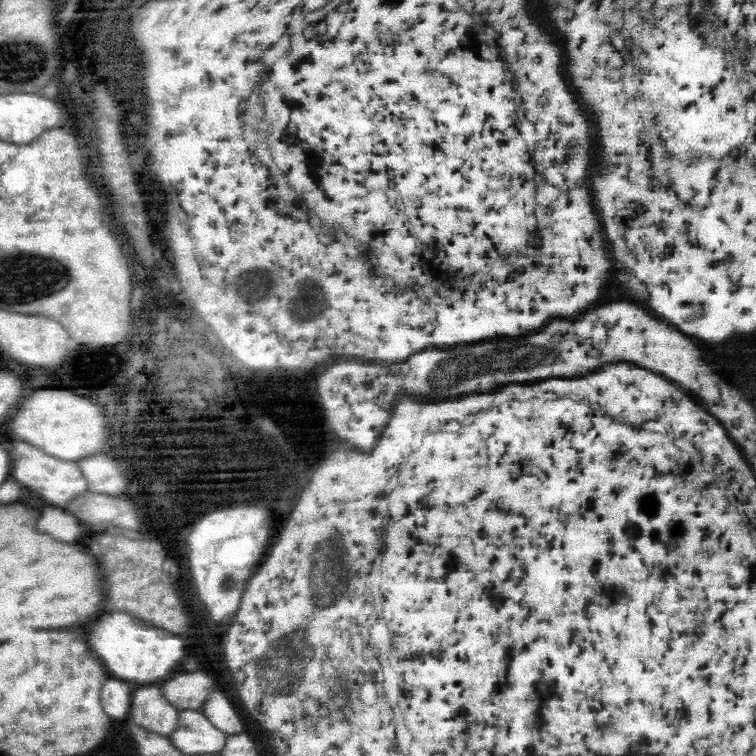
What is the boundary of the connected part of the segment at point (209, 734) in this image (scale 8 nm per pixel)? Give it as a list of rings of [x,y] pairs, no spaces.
[[[179,711],[179,723],[170,735],[170,742],[184,755],[211,755],[225,747],[227,735],[214,728],[201,711]]]

